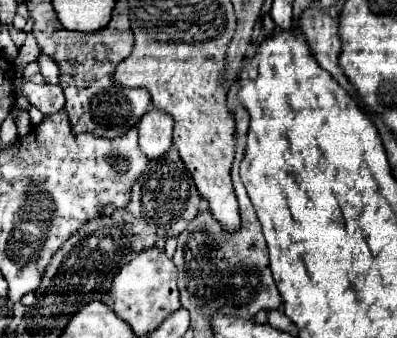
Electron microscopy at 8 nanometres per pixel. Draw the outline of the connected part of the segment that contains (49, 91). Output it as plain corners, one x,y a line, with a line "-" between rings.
20,81
16,85
16,95
26,97
42,113
56,113
56,109
60,111
64,107
64,93
60,85
50,83
38,85
30,81

